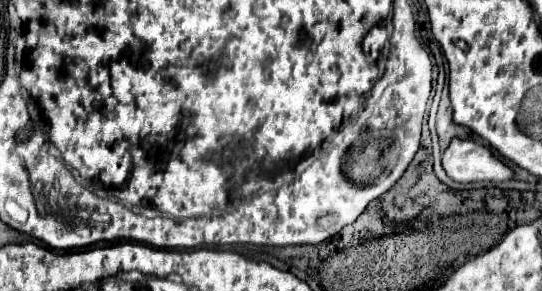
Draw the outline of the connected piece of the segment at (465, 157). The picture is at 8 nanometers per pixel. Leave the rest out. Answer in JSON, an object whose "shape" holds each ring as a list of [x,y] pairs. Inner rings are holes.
{"shape":[[[455,138],[447,152],[443,152],[443,158],[445,172],[455,182],[499,182],[513,178],[513,172],[501,160],[497,160],[487,146],[479,146],[473,140]]]}

